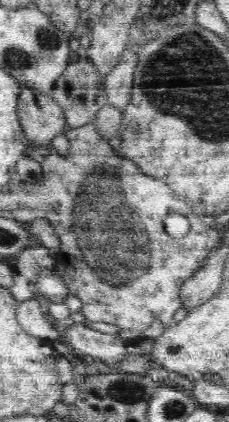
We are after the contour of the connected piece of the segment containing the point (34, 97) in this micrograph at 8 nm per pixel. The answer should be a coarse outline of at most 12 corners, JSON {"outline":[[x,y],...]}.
{"outline":[[22,86],[16,106],[28,147],[67,124],[48,92]]}

